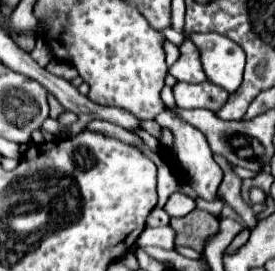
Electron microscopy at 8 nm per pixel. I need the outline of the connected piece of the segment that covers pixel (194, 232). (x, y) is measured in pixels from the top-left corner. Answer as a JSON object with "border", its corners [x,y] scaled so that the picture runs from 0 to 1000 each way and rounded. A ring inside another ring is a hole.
{"border":[[[702,771],[673,801],[622,808],[622,838],[644,852],[636,897],[680,904],[716,934],[738,934],[753,889],[796,852],[796,808],[753,779]]]}

